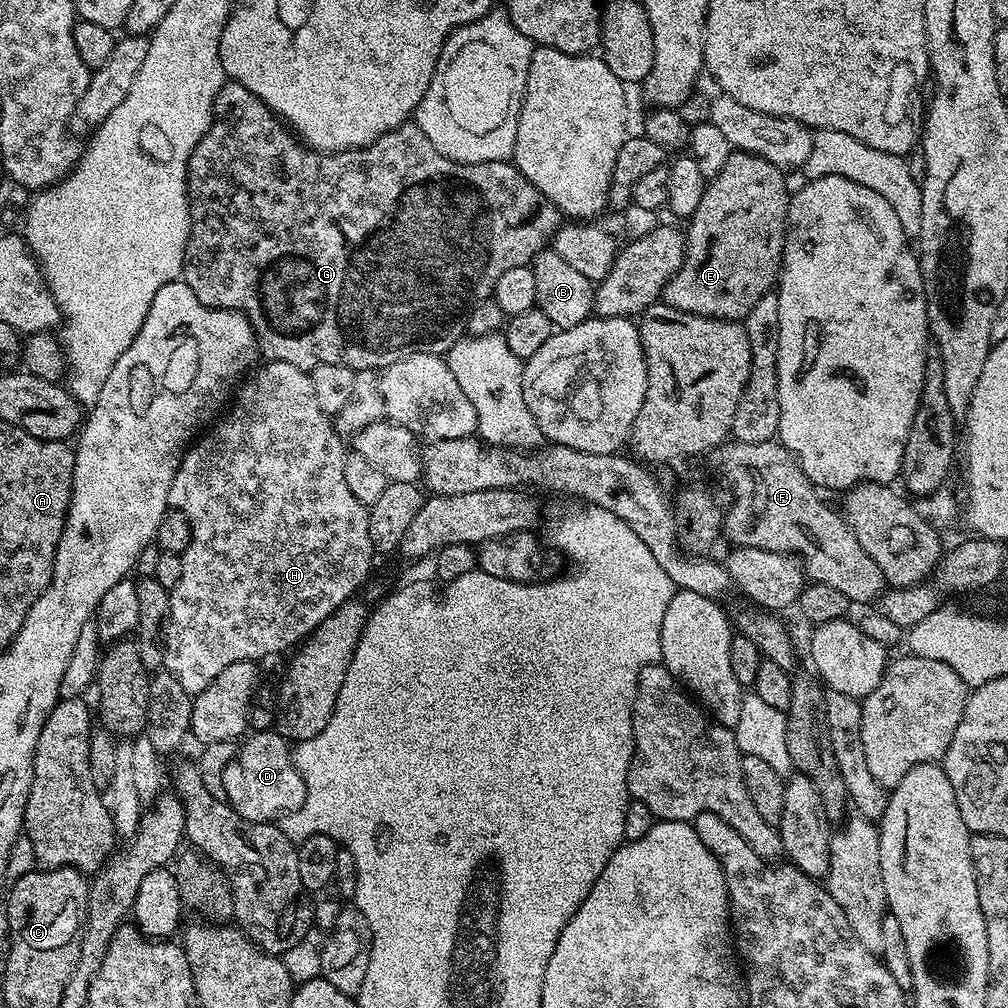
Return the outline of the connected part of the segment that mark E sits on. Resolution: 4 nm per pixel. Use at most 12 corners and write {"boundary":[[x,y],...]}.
{"boundary":[[730,152],[663,303],[742,322],[777,287],[785,169]]}

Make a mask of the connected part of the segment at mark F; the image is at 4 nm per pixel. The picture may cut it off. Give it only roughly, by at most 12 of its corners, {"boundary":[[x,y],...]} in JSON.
{"boundary":[[776,440],[715,449],[733,545],[799,558],[853,605],[878,562]]}

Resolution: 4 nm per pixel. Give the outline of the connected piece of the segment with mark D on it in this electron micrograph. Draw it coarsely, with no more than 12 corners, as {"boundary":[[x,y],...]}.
{"boundary":[[252,732],[226,766],[228,805],[255,824],[297,812],[289,741]]}

